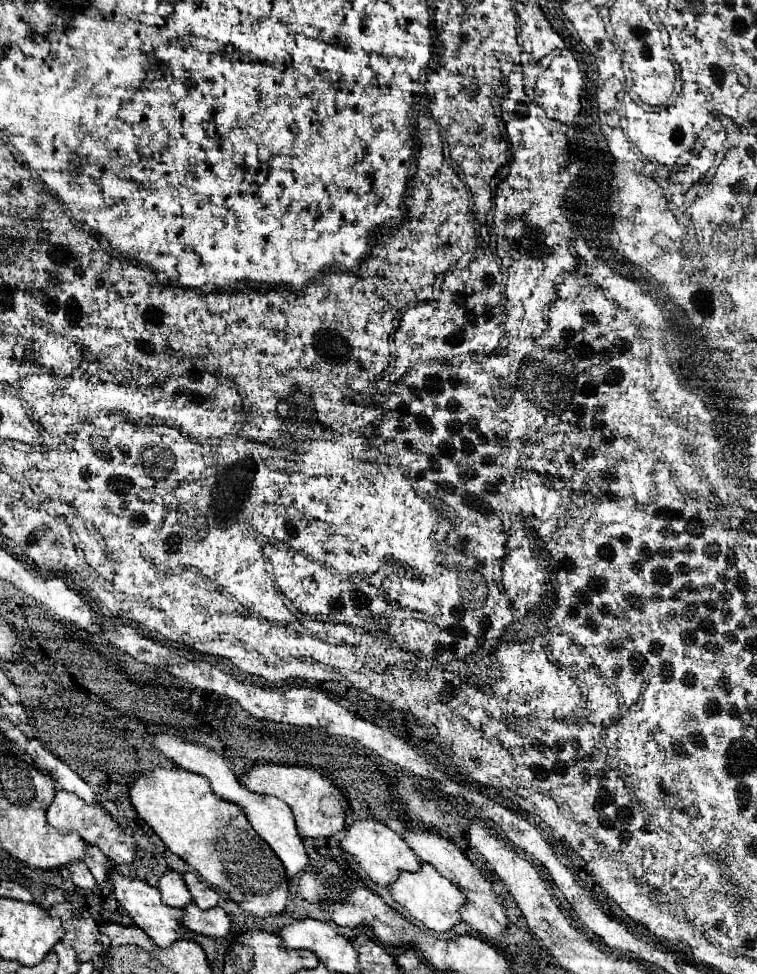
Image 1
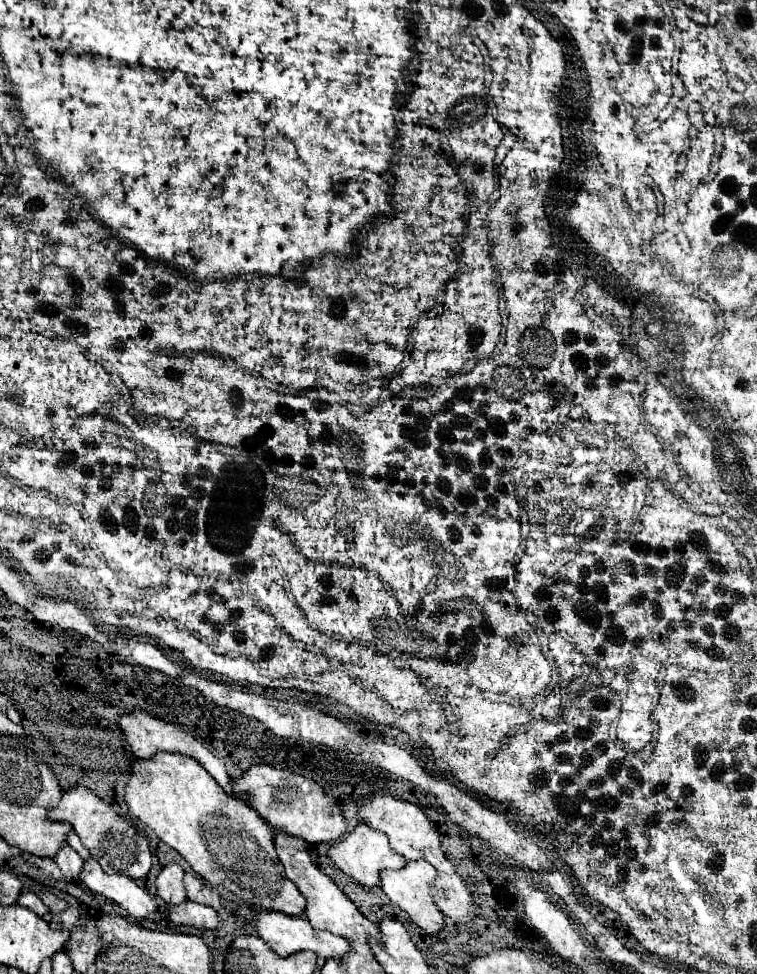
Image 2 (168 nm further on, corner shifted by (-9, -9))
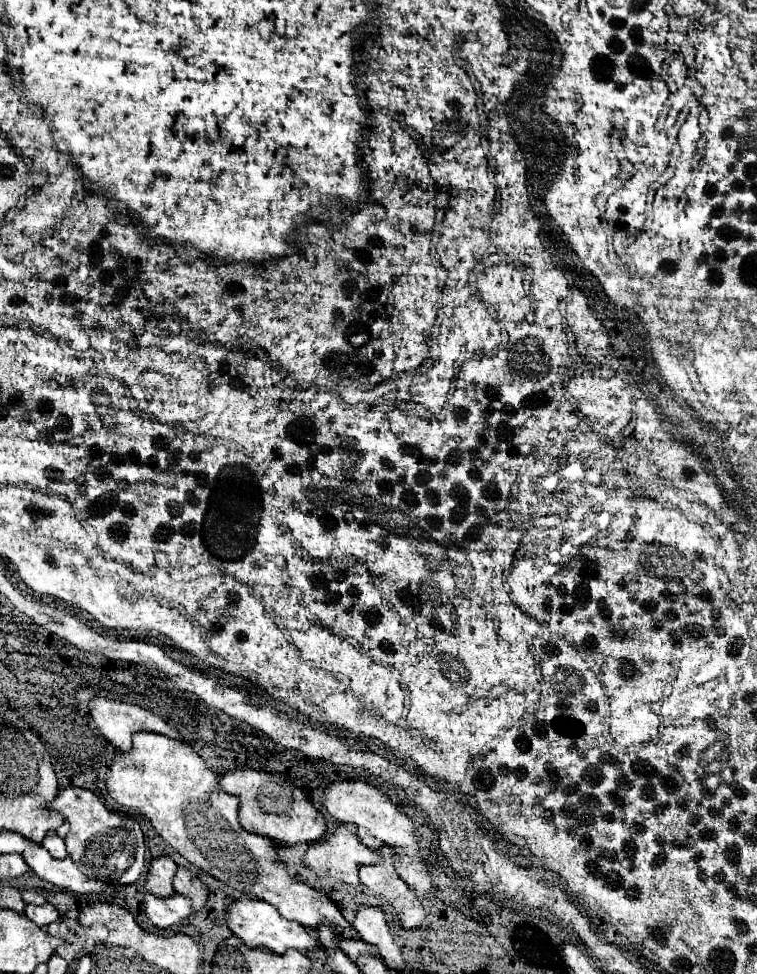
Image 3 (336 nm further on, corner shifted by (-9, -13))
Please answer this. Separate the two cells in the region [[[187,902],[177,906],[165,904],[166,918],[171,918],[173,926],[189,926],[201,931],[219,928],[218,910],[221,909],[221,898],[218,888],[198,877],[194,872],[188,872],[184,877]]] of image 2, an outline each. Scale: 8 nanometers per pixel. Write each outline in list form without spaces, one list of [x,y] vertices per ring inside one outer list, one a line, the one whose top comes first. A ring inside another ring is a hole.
[[[188,872],[185,874],[184,886],[189,901],[209,906],[215,911],[221,909],[222,904],[218,888],[211,886],[202,877],[198,877],[196,873]]]
[[[187,902],[177,906],[172,904],[164,905],[167,909],[166,918],[171,918],[173,926],[189,926],[189,928],[199,928],[201,931],[219,928],[220,919],[218,911],[209,906],[203,906],[198,902]]]

